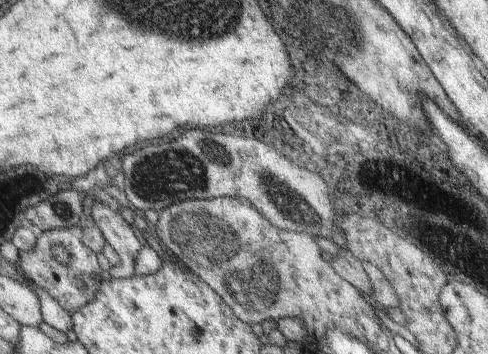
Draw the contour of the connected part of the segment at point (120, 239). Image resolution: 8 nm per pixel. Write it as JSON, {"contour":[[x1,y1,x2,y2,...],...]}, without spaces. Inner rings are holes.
{"contour":[[97,202,93,206,93,218,96,224,101,227,106,241,111,244,119,254,121,261,117,267,117,277,131,278,137,277,137,257,143,249,143,243,139,235,135,233,135,227,123,217,123,210,115,211,107,203]]}

